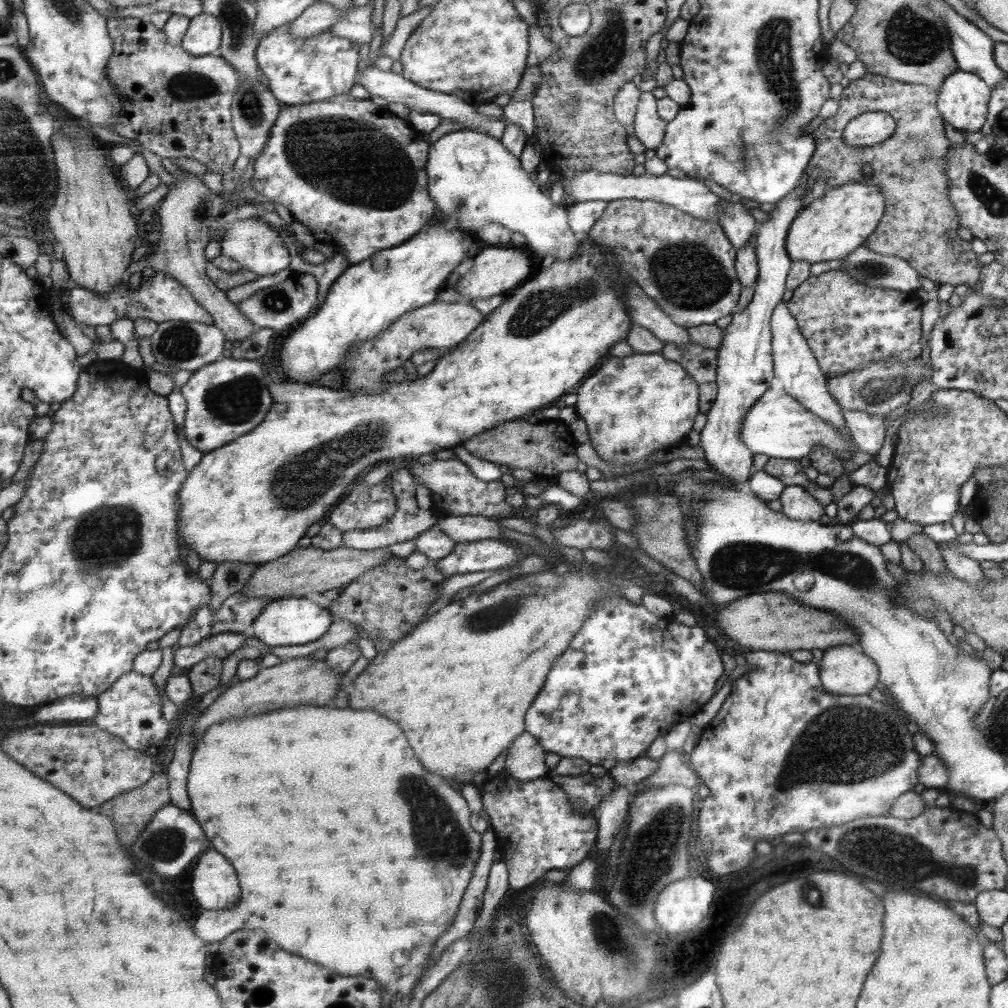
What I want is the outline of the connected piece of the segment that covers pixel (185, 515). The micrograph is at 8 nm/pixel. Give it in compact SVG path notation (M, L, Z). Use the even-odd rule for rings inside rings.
M582 236L581 243L579 243L579 251L577 251L575 257L566 262L553 262L544 272L538 273L535 278L526 281L515 292L508 293L502 304L486 315L481 325L466 337L461 344L457 344L441 353L441 356L436 361L436 365L424 376L417 376L412 381L391 382L379 394L373 394L373 392L351 394L351 392L340 390L339 388L333 389L289 381L279 381L277 384L271 382L269 390L272 394L273 405L264 420L255 426L254 429L242 434L241 437L237 437L229 444L223 445L219 449L202 453L197 466L191 469L191 472L187 475L187 480L183 481L182 488L179 489L178 494L179 538L177 540L179 540L179 544L183 544L185 550L193 552L200 561L215 562L215 564L237 561L243 562L243 564L262 565L265 562L271 562L271 560L278 559L279 557L283 557L283 554L291 552L291 548L297 544L297 540L305 536L305 530L311 524L317 523L317 520L341 498L341 494L345 492L347 484L351 484L357 478L357 474L364 472L363 468L373 467L373 462L387 463L387 460L393 460L393 458L405 458L405 456L413 458L413 456L421 456L421 454L434 454L436 450L451 449L455 445L463 444L477 433L493 429L499 423L505 421L521 419L523 414L529 414L533 410L537 412L537 408L541 408L541 406L545 408L545 404L549 404L557 396L573 392L571 388L578 388L579 384L581 384L579 378L585 378L585 374L589 372L589 368L597 364L597 360L607 352L609 346L626 340L631 320L629 320L629 315L625 311L626 306L620 300L620 294L616 294L610 288L610 283L612 281L619 281L620 278L627 282L633 282L630 278L625 277L623 273L620 273L618 260L615 259L615 255L605 253L589 237Z

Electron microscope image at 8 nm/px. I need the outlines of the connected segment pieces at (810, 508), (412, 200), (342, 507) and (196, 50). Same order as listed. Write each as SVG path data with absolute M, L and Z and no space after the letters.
M784 486L777 498L775 508L785 517L815 522L823 516L823 505L801 486Z
M347 92L323 98L309 104L299 106L281 105L279 114L275 122L271 125L270 136L261 148L259 156L253 158L253 174L250 178L250 185L259 193L264 201L275 202L287 208L290 212L293 222L300 222L307 226L312 233L315 241L321 241L333 247L341 248L340 253L349 265L355 265L365 261L372 254L380 250L388 249L401 245L407 239L415 236L421 229L431 223L436 218L435 201L431 199L429 190L427 190L427 144L421 140L419 134L415 134L405 121L397 120L386 107L380 107L370 101L370 99L353 98Z
M361 478L352 486L351 493L331 511L331 522L340 533L355 528L371 528L387 522L395 514L395 495L383 481L375 486L363 485Z
M201 12L190 18L181 47L191 55L217 53L221 45L221 23L217 16Z

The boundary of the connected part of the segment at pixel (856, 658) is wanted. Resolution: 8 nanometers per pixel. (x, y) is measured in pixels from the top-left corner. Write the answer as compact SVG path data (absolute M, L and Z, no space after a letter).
M849 645L835 646L823 650L818 676L831 694L861 696L875 686L877 665Z

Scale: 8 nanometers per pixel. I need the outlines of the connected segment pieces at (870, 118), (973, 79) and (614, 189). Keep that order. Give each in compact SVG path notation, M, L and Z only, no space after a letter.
M863 112L847 126L847 145L873 146L883 142L894 130L895 123L885 112Z
M957 70L939 86L938 109L943 122L961 134L977 132L985 122L989 88L979 75Z
M587 170L587 172L579 172L571 176L569 180L561 179L561 183L563 183L563 194L569 195L572 203L594 200L611 202L611 200L619 199L649 199L675 207L691 215L692 218L717 223L717 196L709 191L701 181L687 176L681 179L667 174L647 175L645 172L639 175L621 176Z

